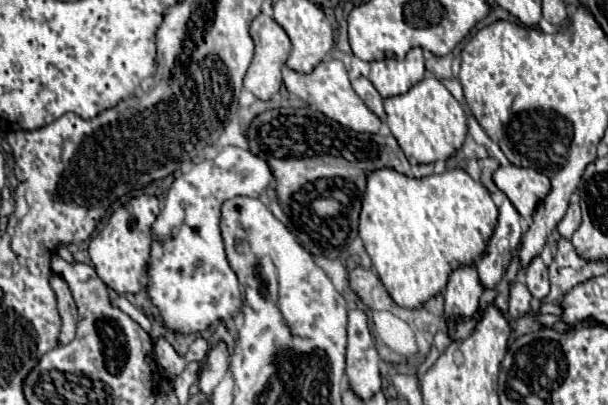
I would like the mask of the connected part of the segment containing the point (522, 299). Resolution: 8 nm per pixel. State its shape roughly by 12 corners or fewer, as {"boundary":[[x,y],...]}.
{"boundary":[[515,281],[509,291],[509,315],[523,317],[531,309],[531,293]]}

